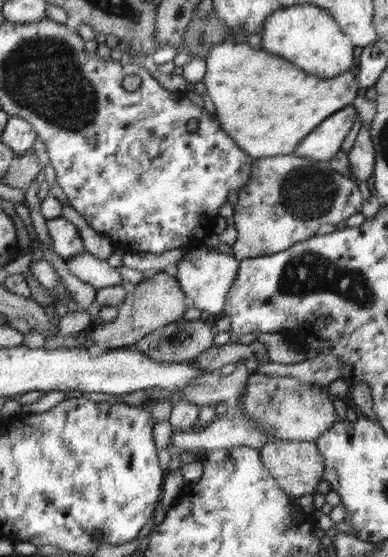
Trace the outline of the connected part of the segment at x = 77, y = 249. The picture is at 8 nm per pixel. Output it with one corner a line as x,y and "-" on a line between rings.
66,218
47,219
48,236
50,236
50,246
58,256
67,260
70,256
82,254
84,252
84,241
76,229

